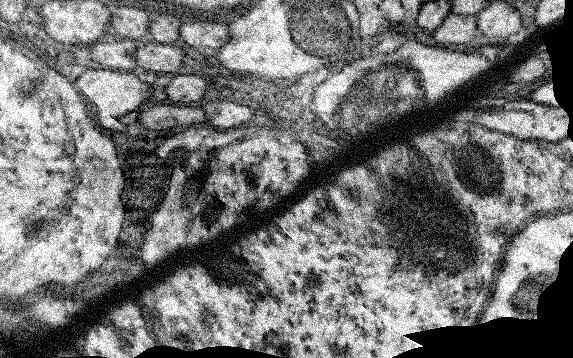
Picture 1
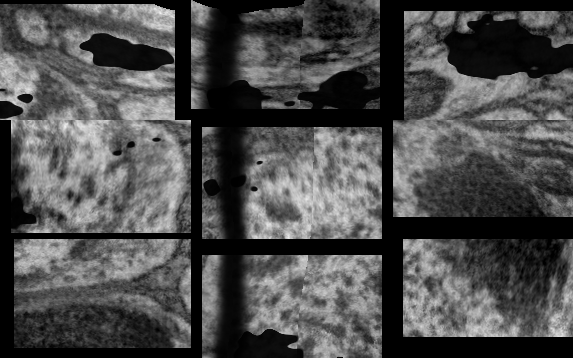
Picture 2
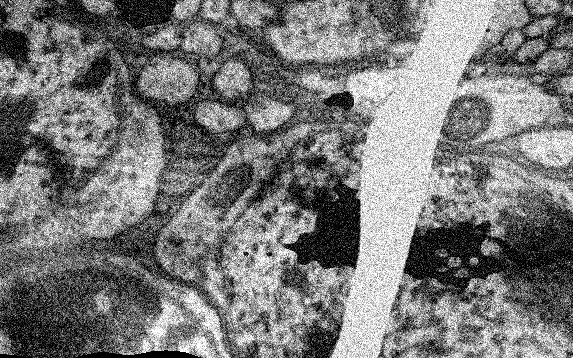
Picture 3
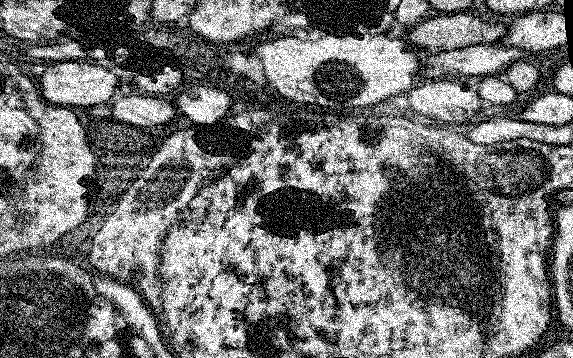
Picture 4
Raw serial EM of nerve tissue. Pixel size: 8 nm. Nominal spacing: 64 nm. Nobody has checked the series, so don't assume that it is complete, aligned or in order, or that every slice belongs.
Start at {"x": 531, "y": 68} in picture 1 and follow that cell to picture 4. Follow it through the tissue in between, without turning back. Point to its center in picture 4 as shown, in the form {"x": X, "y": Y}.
{"x": 523, "y": 76}

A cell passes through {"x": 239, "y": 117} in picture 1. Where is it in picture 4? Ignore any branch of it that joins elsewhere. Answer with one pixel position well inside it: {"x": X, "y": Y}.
{"x": 203, "y": 106}

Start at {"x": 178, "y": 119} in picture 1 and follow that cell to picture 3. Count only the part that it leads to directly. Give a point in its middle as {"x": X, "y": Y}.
{"x": 215, "y": 117}

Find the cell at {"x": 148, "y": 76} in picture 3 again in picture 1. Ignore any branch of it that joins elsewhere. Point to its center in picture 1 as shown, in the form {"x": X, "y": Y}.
{"x": 107, "y": 94}

